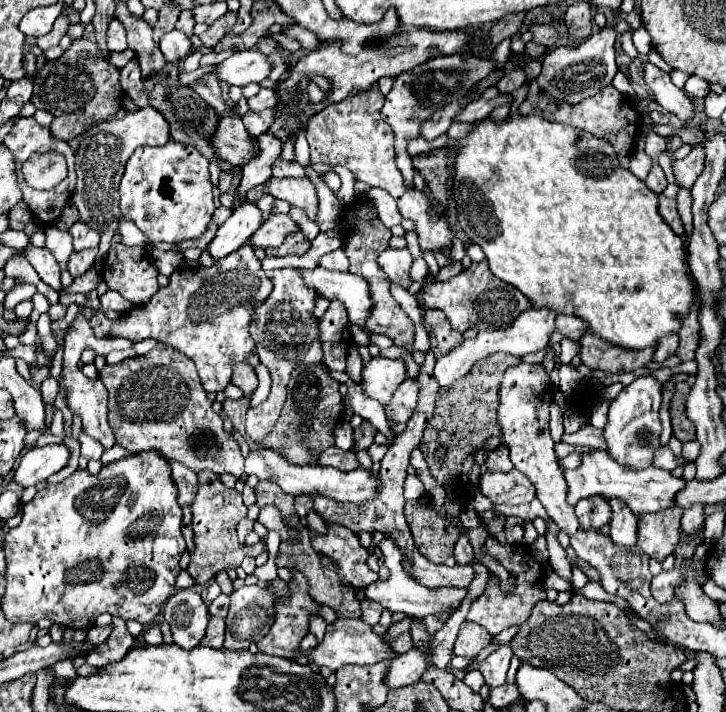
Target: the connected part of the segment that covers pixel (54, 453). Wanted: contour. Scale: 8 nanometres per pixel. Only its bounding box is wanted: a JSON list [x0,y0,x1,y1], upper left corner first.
[15,444,71,486]

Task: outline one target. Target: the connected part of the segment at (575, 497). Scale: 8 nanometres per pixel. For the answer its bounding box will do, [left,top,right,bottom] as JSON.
[565,450,685,516]

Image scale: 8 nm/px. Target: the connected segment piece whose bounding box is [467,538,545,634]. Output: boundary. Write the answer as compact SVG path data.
M487 538L485 544L483 544L483 552L489 554L493 560L497 560L497 562L515 578L515 588L513 588L513 592L505 594L505 592L501 590L499 578L495 578L495 576L491 574L485 592L471 604L471 610L469 610L469 614L467 614L467 620L469 620L469 622L475 622L475 624L481 624L481 626L483 626L485 630L489 630L491 634L499 634L499 632L503 632L505 628L523 624L523 622L531 616L533 606L535 606L539 600L545 600L543 566L541 566L541 562L535 560L531 546L525 546L525 544L523 544L523 546L509 546L509 544L499 544L495 538Z

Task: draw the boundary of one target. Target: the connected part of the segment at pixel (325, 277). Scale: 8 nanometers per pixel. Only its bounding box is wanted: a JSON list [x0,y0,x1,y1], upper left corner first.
[301,268,371,328]

